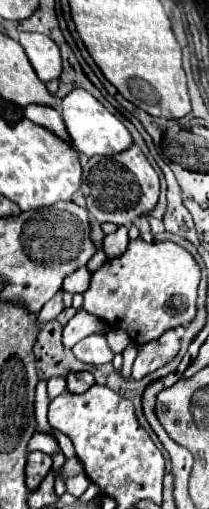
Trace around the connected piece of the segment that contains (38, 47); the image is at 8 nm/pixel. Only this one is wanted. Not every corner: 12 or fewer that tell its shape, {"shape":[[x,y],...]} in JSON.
{"shape":[[20,32],[42,82],[60,78],[62,56],[52,38]]}

